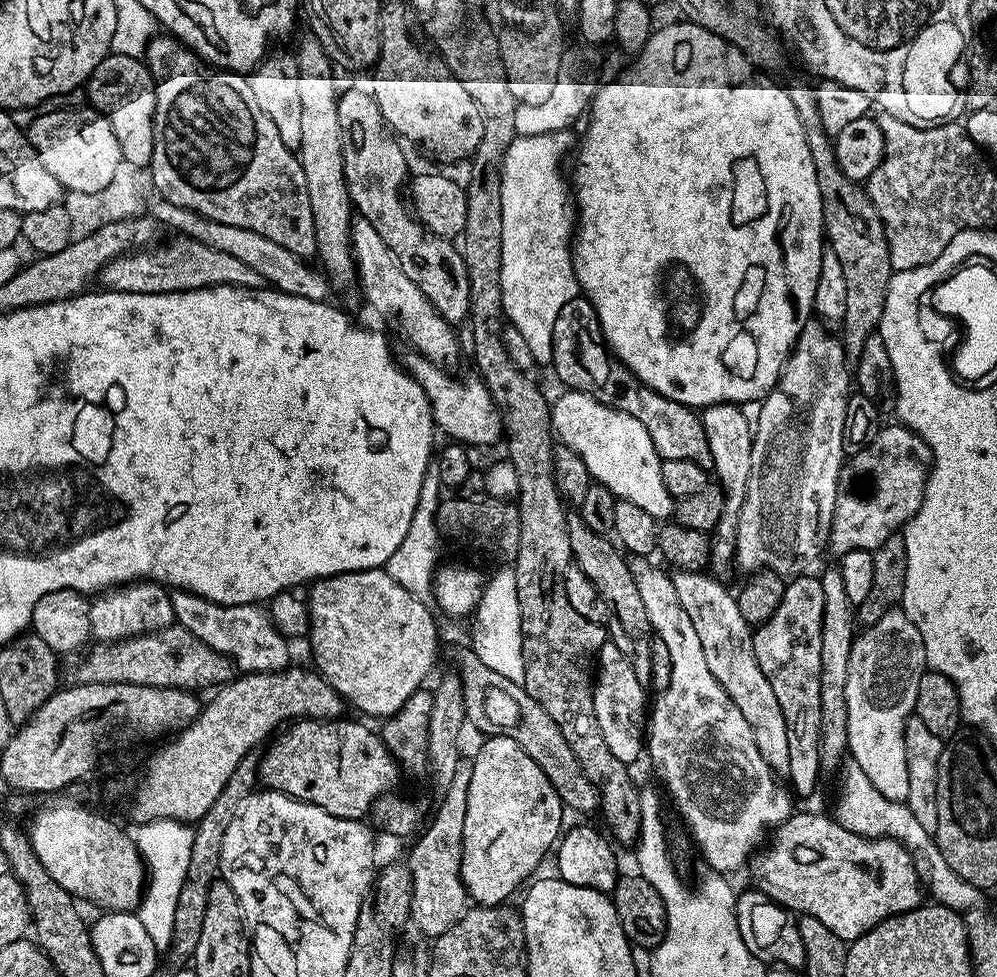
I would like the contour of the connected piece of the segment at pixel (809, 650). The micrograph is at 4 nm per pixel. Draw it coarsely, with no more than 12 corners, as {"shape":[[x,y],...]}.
{"shape":[[789,579],[753,631],[790,742],[790,788],[820,767],[822,582]]}

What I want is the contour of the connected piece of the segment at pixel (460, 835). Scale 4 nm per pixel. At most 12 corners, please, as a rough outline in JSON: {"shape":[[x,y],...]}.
{"shape":[[471,763],[454,770],[406,865],[429,938],[470,904],[462,850]]}

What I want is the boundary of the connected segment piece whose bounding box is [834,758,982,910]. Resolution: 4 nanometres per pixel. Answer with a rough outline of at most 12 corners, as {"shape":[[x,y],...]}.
{"shape":[[850,758],[838,776],[834,819],[869,840],[899,842],[935,903],[981,903],[950,870],[933,833],[905,801],[878,794]]}

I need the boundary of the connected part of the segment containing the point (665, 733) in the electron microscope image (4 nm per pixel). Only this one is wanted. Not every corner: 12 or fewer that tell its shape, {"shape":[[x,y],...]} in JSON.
{"shape":[[633,559],[670,686],[646,756],[713,872],[793,797],[754,746],[671,575]]}

